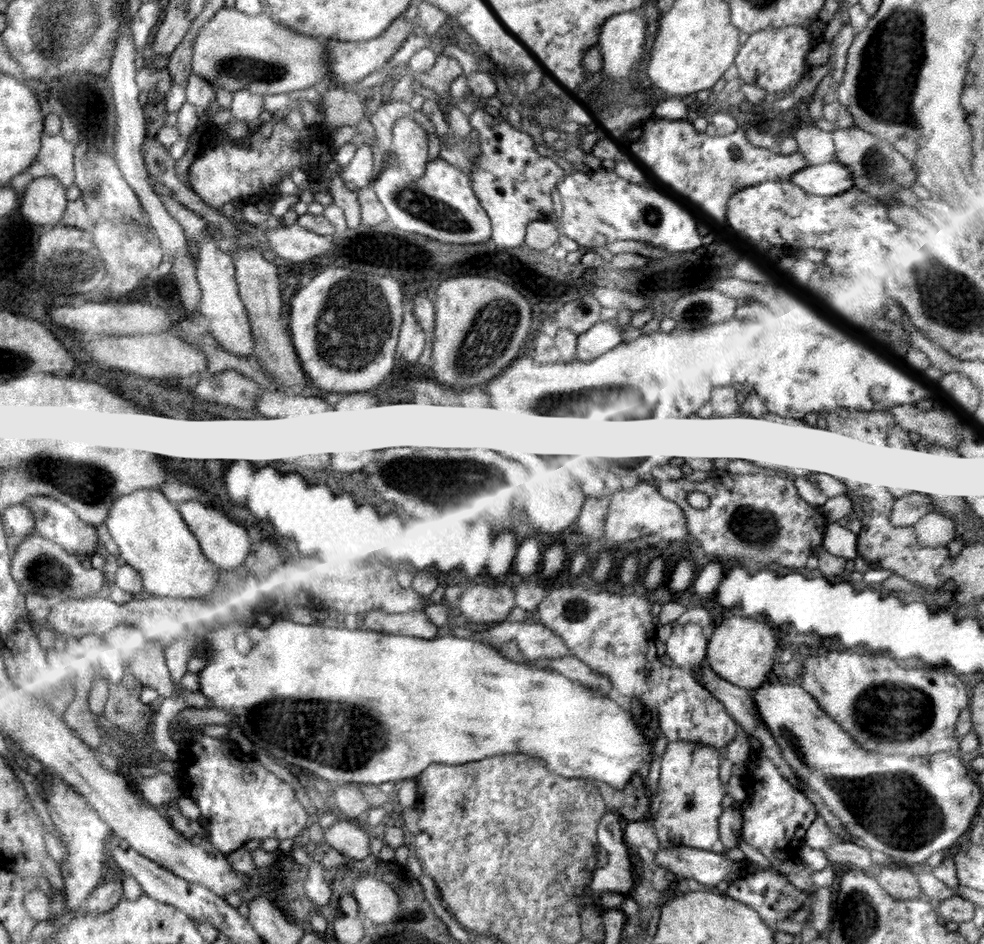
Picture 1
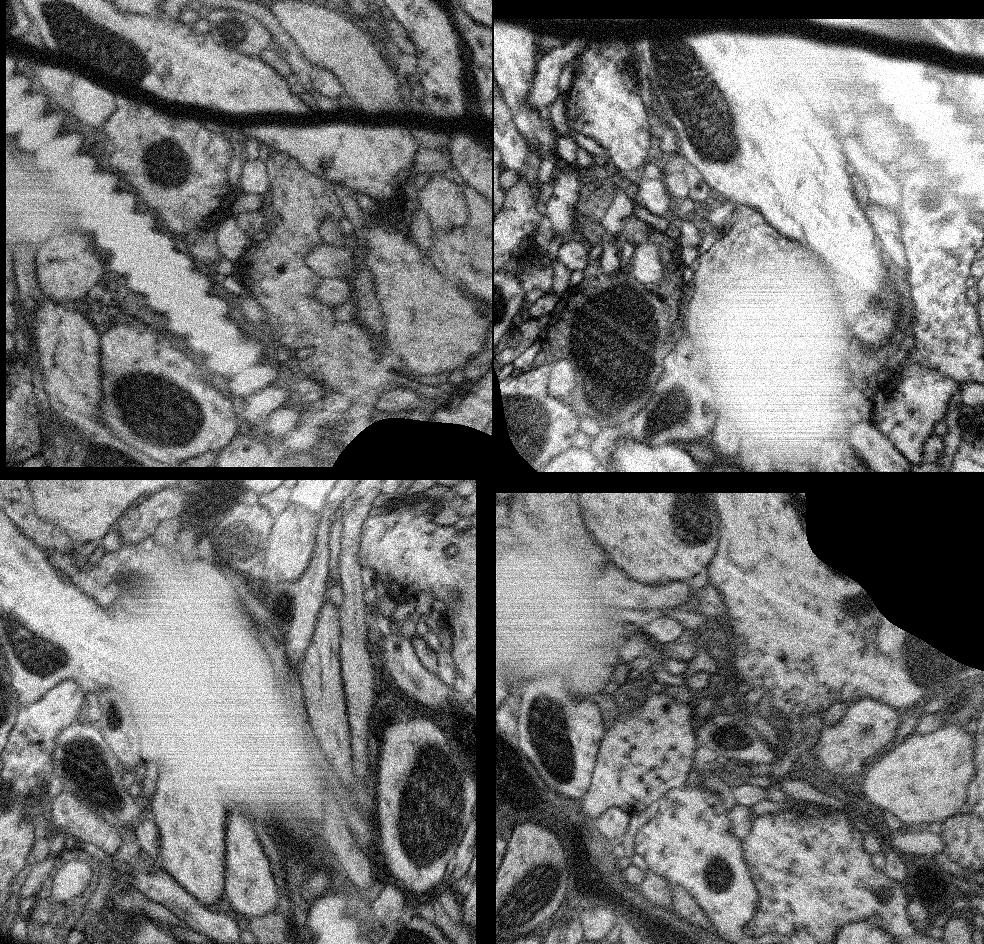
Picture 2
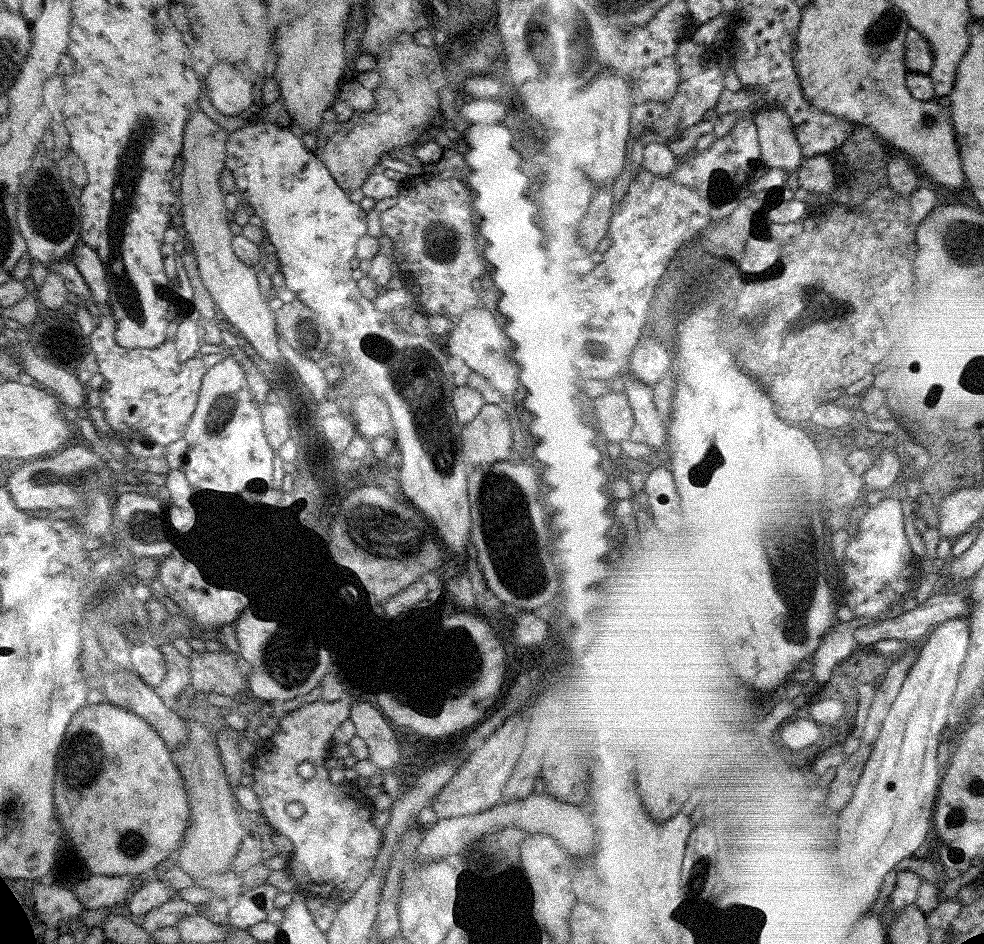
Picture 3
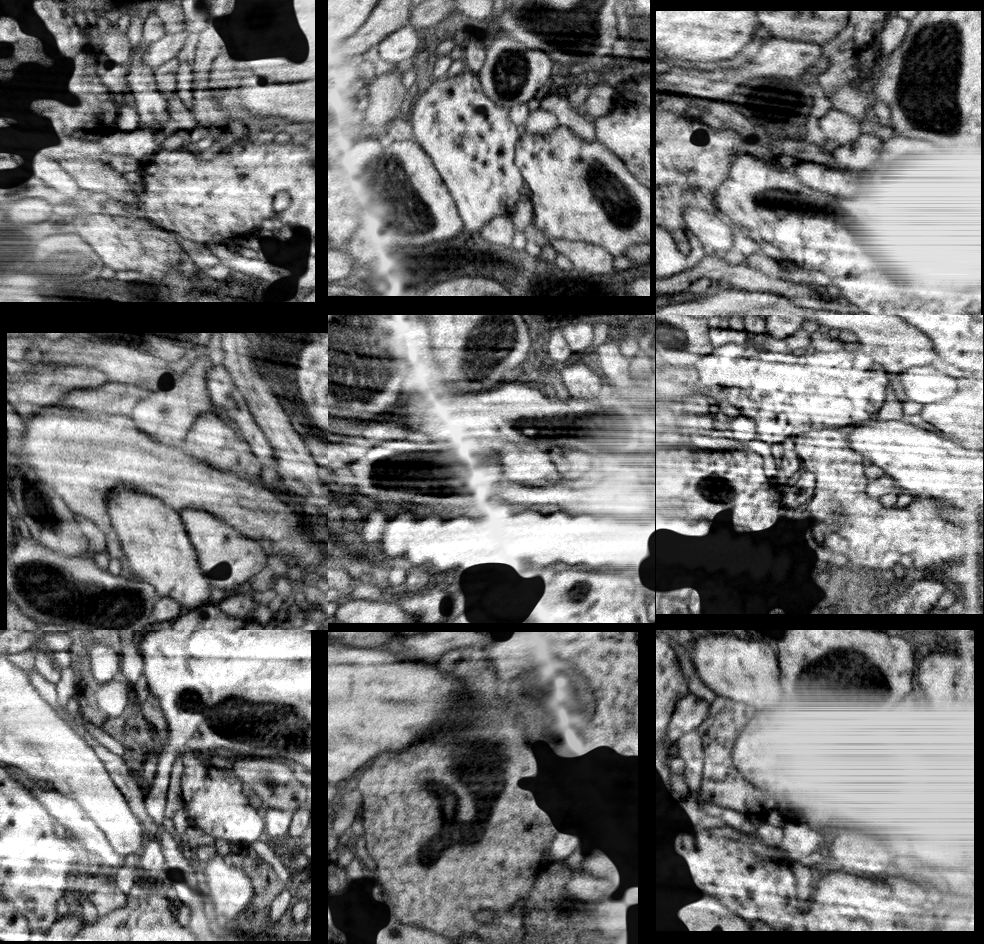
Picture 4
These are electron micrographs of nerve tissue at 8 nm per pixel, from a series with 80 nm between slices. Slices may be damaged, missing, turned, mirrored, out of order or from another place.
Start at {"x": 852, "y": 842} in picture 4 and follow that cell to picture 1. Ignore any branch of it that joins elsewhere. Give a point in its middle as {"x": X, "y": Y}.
{"x": 902, "y": 884}

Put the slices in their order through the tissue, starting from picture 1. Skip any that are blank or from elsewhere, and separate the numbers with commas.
1, 2, 3, 4

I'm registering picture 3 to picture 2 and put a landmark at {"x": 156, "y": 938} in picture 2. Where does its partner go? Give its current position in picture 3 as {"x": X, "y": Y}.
{"x": 748, "y": 657}

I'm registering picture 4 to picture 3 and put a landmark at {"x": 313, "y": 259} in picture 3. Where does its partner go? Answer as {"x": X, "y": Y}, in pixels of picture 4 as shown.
{"x": 742, "y": 379}

